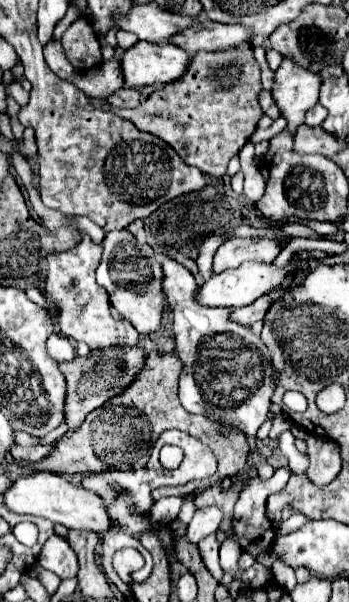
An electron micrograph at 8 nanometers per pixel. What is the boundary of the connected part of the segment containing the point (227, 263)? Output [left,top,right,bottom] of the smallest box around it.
[213,238,279,274]

